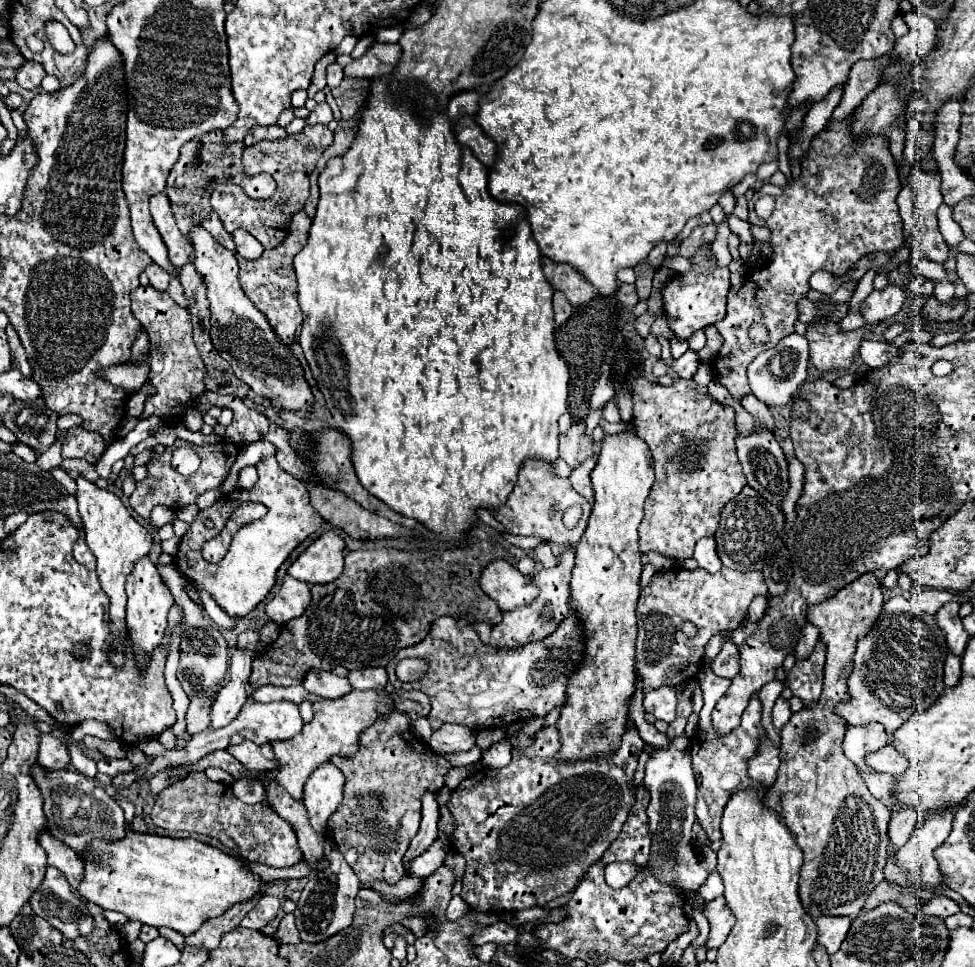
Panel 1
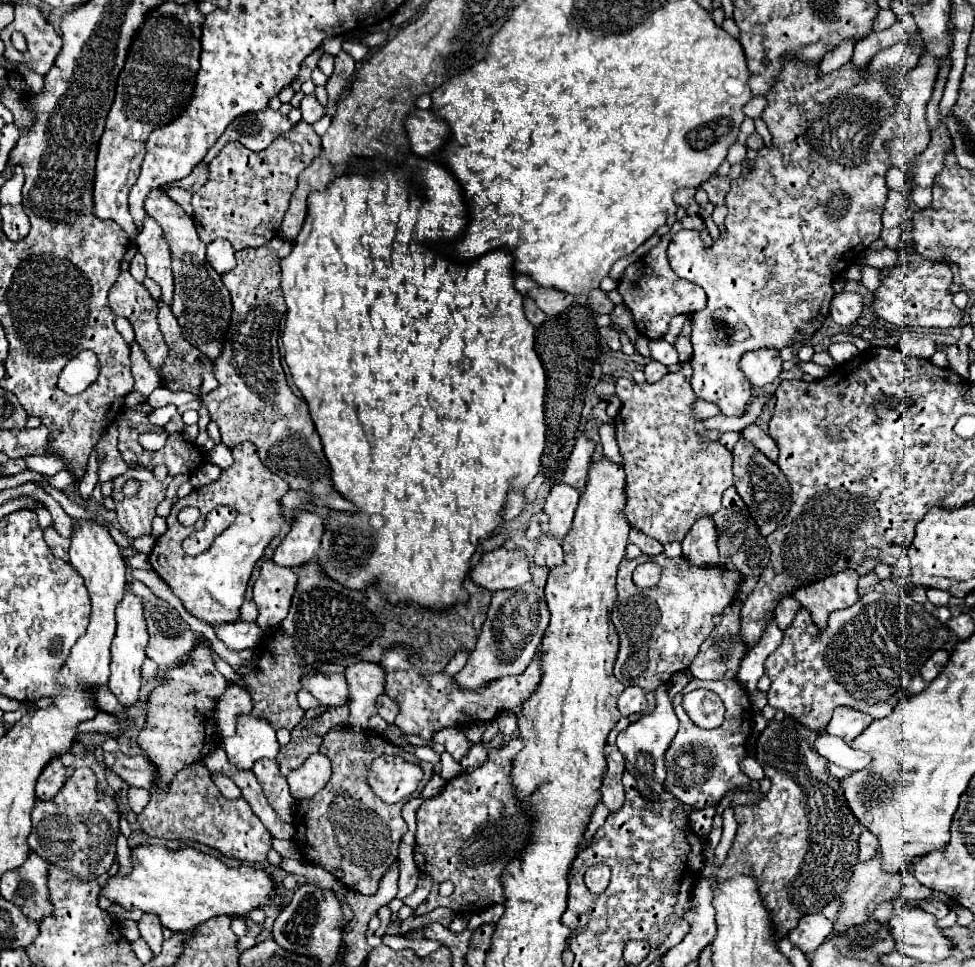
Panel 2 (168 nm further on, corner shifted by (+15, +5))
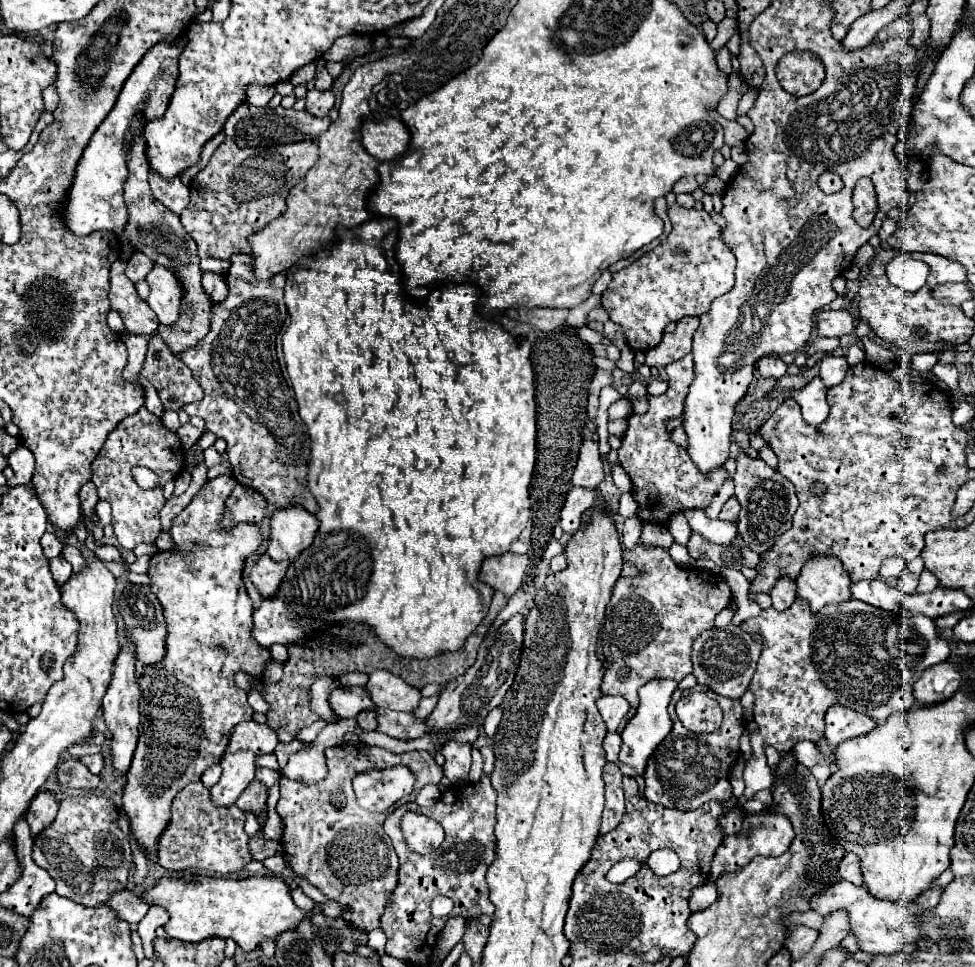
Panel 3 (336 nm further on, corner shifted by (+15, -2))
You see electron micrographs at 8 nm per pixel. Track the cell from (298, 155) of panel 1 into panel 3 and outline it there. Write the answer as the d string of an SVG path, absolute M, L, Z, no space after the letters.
M226 138L208 166L192 180L190 204L180 216L186 232L198 244L200 258L228 260L232 254L250 254L248 238L284 214L288 190L316 162L318 146L312 140L266 148L264 152L264 148L238 148Z

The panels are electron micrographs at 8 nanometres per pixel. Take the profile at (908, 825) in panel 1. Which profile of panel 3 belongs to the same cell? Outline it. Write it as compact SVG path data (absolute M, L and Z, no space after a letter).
M846 852L846 858L840 862L840 876L856 886L864 884L862 872L860 872L860 858L854 852Z

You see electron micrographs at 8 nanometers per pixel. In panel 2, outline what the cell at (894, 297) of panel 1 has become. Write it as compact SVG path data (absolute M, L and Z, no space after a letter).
M858 293L834 295L830 303L830 317L842 327L850 327L862 313L862 297Z

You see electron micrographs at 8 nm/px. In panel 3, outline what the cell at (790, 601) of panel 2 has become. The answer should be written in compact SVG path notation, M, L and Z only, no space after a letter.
M782 578L772 588L770 598L772 598L772 606L776 610L788 610L794 604L794 600L796 600L796 584L794 582L788 582L786 578Z

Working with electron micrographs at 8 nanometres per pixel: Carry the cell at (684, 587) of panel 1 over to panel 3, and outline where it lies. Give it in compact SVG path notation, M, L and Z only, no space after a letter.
M640 542L634 550L624 550L624 562L638 568L638 576L620 576L604 618L604 656L606 674L602 694L624 696L632 708L638 708L638 688L656 678L680 682L692 672L692 644L704 632L714 628L714 616L732 602L726 580L698 568L674 564L666 548L644 548Z

